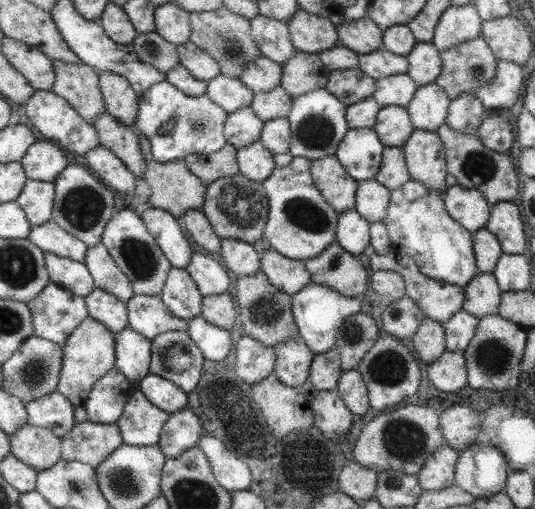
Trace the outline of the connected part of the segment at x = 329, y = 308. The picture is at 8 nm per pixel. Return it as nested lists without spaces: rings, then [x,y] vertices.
[[[312,282],[293,295],[293,315],[299,334],[315,354],[328,352],[337,346],[339,330],[350,315],[363,311],[363,301],[358,297],[344,296],[330,286]]]

